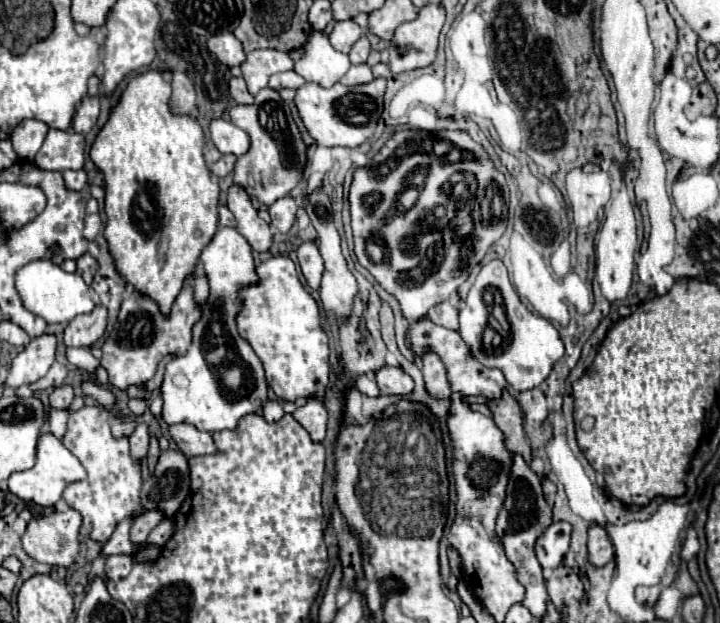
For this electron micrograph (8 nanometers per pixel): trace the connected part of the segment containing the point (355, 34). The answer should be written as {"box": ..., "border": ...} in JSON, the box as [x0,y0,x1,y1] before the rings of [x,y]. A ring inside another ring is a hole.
{"box":[329,19,363,53],"border":[[[347,19],[347,21],[337,21],[335,23],[335,27],[329,35],[329,41],[337,51],[349,53],[351,47],[357,43],[357,39],[361,35],[363,35],[363,29],[353,19]]]}

